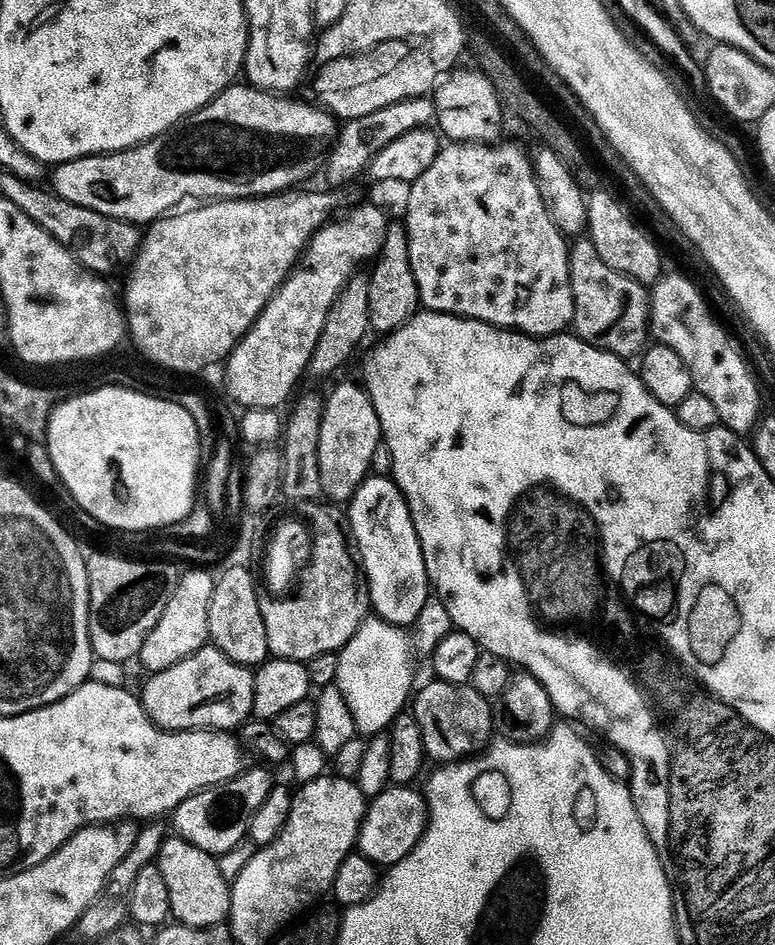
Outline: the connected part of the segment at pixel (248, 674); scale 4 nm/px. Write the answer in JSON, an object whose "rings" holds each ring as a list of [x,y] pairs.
{"rings":[[[207,644],[190,658],[167,668],[167,670],[153,673],[144,692],[140,697],[147,714],[162,729],[171,732],[181,730],[215,729],[218,731],[233,731],[239,729],[249,721],[253,715],[255,673],[238,663],[230,661],[215,645]]]}

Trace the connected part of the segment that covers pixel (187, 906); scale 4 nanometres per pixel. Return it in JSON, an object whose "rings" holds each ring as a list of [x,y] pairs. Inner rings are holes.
{"rings":[[[178,834],[164,841],[161,846],[158,863],[162,870],[162,878],[166,881],[166,890],[170,890],[171,919],[191,928],[215,928],[223,925],[232,915],[232,889],[230,881],[222,874],[220,861],[206,850],[194,846]]]}

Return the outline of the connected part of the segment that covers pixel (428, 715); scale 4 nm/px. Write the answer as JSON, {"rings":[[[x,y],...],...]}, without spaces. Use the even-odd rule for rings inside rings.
{"rings":[[[431,683],[414,696],[414,715],[418,726],[422,726],[428,760],[440,760],[436,762],[441,765],[454,764],[487,748],[494,736],[494,708],[490,700],[468,684]]]}

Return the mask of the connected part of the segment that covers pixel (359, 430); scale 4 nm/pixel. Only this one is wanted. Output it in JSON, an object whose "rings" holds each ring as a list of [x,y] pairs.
{"rings":[[[363,383],[340,384],[332,393],[327,393],[322,418],[322,438],[318,442],[318,470],[322,470],[324,496],[333,505],[344,506],[347,500],[354,499],[358,494],[361,495],[364,482],[373,471],[372,463],[376,460],[376,451],[381,451],[383,435],[378,410],[374,408],[374,402],[368,391],[364,389]]]}

